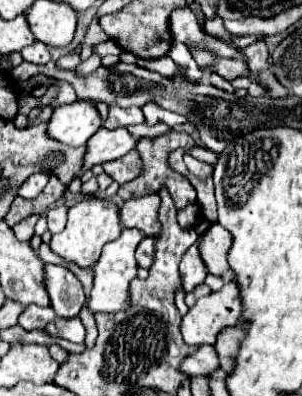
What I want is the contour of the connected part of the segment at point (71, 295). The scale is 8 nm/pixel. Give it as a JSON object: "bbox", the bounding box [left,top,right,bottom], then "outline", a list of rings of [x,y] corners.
{"bbox":[44,264,84,318],"outline":[[[46,264],[44,266],[44,284],[50,294],[50,306],[62,318],[72,318],[80,312],[84,304],[84,290],[76,274],[64,266]]]}

